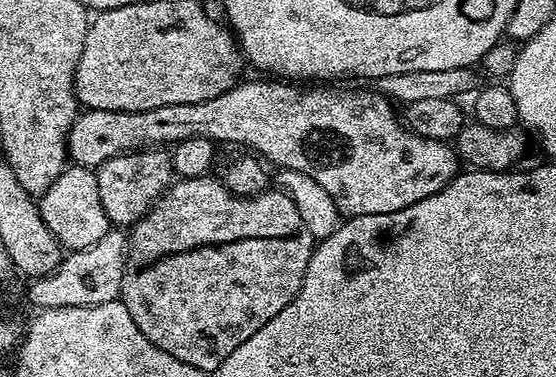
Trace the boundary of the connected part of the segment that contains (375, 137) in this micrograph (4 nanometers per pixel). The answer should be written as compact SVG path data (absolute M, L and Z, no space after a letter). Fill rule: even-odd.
M247 80L239 81L238 85L232 87L231 90L225 90L220 96L212 96L212 100L204 100L200 104L168 104L164 108L156 108L148 112L108 112L107 110L83 109L81 113L79 113L77 120L72 124L72 128L66 137L66 152L69 161L75 166L97 168L117 154L128 154L132 150L154 148L159 144L183 142L192 137L208 138L215 144L221 144L221 142L235 142L238 146L246 146L242 148L249 148L255 155L265 159L267 163L275 162L275 167L283 170L304 172L304 176L312 176L312 180L316 180L327 190L328 196L332 196L332 200L338 206L339 211L346 216L400 212L400 208L408 208L408 204L416 204L420 200L424 200L428 196L440 192L440 188L444 188L460 173L460 159L456 153L455 147L441 142L440 140L421 138L420 135L407 128L400 121L399 115L398 118L394 115L394 109L396 109L395 103L377 89L337 90L337 88L334 87L337 85L334 84L291 84L286 80L270 80L274 82L246 81Z

